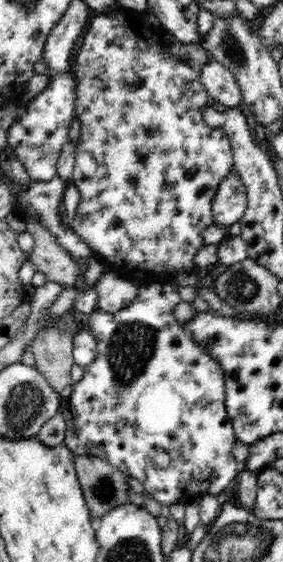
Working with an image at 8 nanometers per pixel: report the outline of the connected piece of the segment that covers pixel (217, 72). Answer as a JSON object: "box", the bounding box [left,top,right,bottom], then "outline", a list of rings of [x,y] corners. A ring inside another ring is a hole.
{"box":[200,59,242,109],"outline":[[[211,59],[208,64],[202,65],[200,76],[201,83],[205,86],[207,93],[217,103],[223,104],[229,109],[242,107],[239,84],[223,64]]]}

